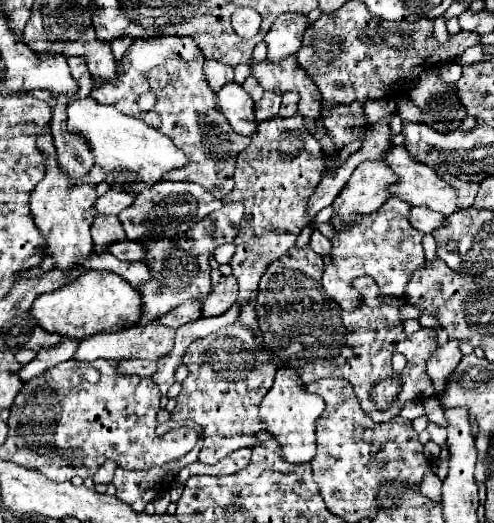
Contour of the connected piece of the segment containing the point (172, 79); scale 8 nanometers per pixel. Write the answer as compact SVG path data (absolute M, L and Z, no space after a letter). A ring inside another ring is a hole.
M161 36L161 38L135 40L117 66L117 82L115 84L113 82L107 82L107 84L95 82L91 96L101 104L115 106L119 112L123 112L127 116L141 118L145 124L167 134L175 142L175 146L185 152L185 156L189 158L187 166L167 172L163 176L163 180L187 180L187 182L201 184L207 192L211 192L215 198L221 200L221 198L225 198L225 194L229 194L233 190L235 158L249 144L249 136L241 136L241 134L233 132L229 122L225 122L225 118L219 114L215 92L209 90L209 84L203 78L203 66L201 66L203 60L205 60L203 52L199 50L199 46L191 38L183 38L183 36L181 38L177 38L177 36L175 38L163 38ZM147 90L151 90L157 96L157 104L149 112L141 112L137 106L137 96L147 92Z

